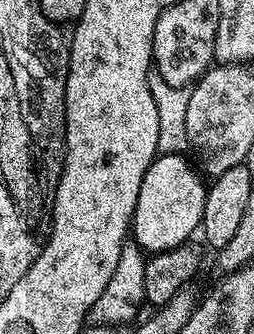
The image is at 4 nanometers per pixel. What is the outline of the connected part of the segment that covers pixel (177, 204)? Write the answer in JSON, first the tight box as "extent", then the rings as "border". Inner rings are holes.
{"extent":[132,154,207,254],"border":[[[159,154],[154,157],[150,169],[144,174],[144,182],[140,186],[140,194],[136,202],[136,210],[132,221],[132,240],[142,249],[143,253],[153,254],[167,252],[173,248],[187,243],[193,232],[199,231],[202,215],[204,214],[204,202],[206,201],[207,185],[202,184],[198,177],[199,169],[186,161],[187,157],[182,154]]]}

